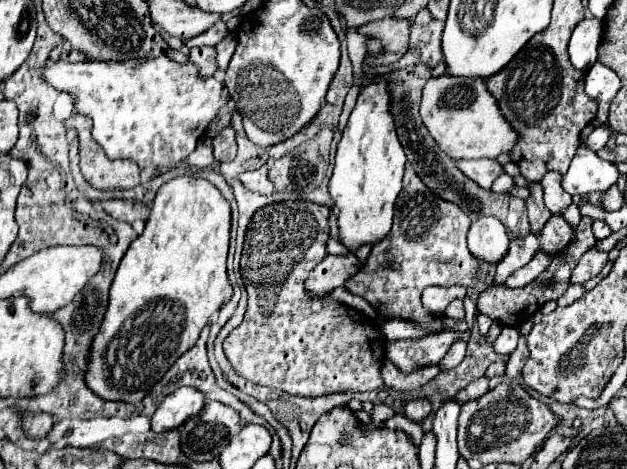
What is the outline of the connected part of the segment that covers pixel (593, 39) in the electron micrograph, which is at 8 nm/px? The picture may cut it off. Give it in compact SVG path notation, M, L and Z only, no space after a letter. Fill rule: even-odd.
M597 18L583 19L569 40L569 60L575 70L589 70L597 62L597 46L601 42L603 22Z

